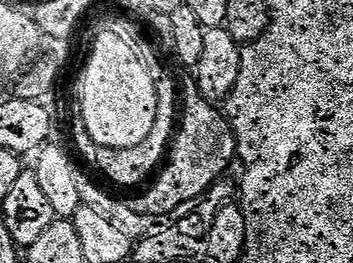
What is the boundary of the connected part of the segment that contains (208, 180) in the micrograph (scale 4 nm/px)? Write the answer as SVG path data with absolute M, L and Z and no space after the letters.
M188 80L184 87L181 85L178 98L182 109L179 111L178 125L162 169L143 191L145 194L141 198L127 199L129 208L138 216L163 220L167 214L175 215L179 206L184 206L187 202L192 204L203 198L216 182L225 177L228 165L237 157L236 133L232 130L231 122L221 111L220 114L216 111L219 109L213 103L200 95L195 81Z

